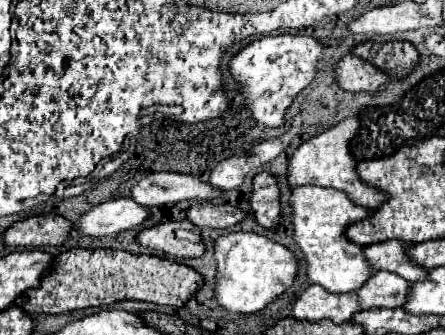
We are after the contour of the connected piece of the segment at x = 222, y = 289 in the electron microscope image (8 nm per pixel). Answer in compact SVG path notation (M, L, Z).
M230 232L218 236L214 242L214 260L216 302L222 308L240 314L260 312L268 302L292 286L298 272L298 260L288 248L254 232Z

